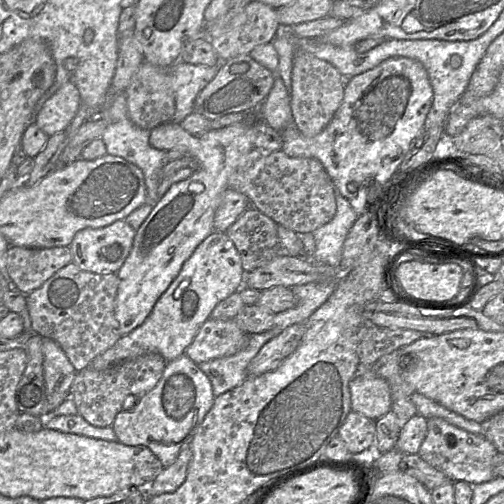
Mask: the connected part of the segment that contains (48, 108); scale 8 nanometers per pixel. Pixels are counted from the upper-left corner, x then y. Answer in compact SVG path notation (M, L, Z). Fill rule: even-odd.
M72 82L63 84L38 110L34 123L47 136L64 131L80 108L80 94Z

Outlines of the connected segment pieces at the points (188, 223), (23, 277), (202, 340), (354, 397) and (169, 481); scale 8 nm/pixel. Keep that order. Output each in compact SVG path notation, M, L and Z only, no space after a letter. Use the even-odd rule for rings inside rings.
M168 122L150 131L150 144L159 150L180 150L187 152L197 163L197 169L186 180L174 183L167 192L153 204L146 220L136 230L131 251L117 272L119 286L115 302L115 318L119 323L120 335L124 336L144 323L160 296L167 290L179 274L184 262L193 254L197 246L214 230L214 216L222 195L228 189L228 178L233 170L255 147L259 125L236 123L230 126L212 129L202 136L194 136L184 130L179 123Z
M10 246L7 250L7 273L15 289L25 295L41 287L57 271L72 263L68 246L53 248L24 248Z
M209 318L186 349L185 355L196 364L231 356L246 346L249 336L240 329L235 318Z
M362 369L350 382L351 410L377 420L391 410L391 389L387 381L369 369Z
M189 441L171 466L164 468L153 482L144 485L145 496L154 497L177 490L186 480L191 460L192 450Z

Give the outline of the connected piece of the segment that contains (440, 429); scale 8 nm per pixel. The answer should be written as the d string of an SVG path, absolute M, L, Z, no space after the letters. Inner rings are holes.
M438 417L427 419L427 434L418 451L423 460L443 472L450 481L465 481L472 485L495 477L492 460L497 453L496 447L485 436L465 431Z

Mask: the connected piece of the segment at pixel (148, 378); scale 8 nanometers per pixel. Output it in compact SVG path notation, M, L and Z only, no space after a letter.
M148 353L122 361L102 371L85 368L77 373L69 398L75 403L78 414L89 424L98 428L111 427L118 413L132 410L137 400L157 385L166 364L161 355Z

